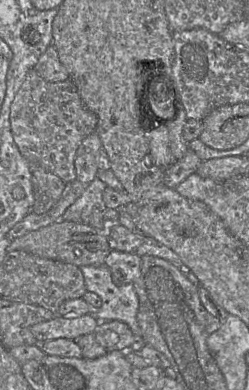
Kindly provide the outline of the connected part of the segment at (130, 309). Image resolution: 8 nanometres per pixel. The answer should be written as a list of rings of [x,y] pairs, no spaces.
[[[105,264],[79,267],[84,276],[87,291],[94,292],[102,299],[98,310],[92,310],[99,322],[118,320],[126,323],[134,335],[142,331],[137,321],[139,299],[133,283],[117,285]]]

